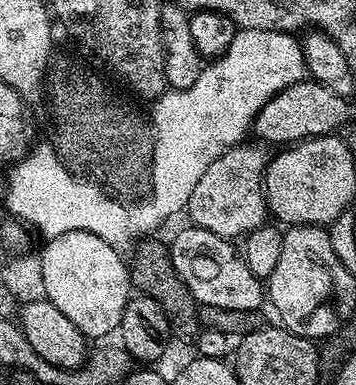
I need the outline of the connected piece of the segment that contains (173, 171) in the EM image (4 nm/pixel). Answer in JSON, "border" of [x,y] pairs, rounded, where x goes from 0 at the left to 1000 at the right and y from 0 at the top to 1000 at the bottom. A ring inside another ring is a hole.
{"border":[[[671,75],[652,114],[640,114],[640,135],[570,169],[539,229],[469,231],[430,268],[435,379],[455,379],[455,390],[433,395],[421,514],[402,512],[388,519],[402,525],[379,535],[348,535],[284,491],[230,494],[230,535],[242,535],[230,587],[264,587],[264,556],[275,556],[275,587],[264,587],[264,597],[287,597],[287,621],[323,649],[362,652],[390,623],[430,610],[421,605],[449,595],[486,556],[508,558],[520,548],[539,488],[551,488],[596,416],[629,405],[629,395],[688,361],[680,358],[688,348],[705,345],[719,301],[764,249],[820,218],[862,210],[862,203],[848,112],[823,86]],[[298,545],[320,545],[320,587],[287,587],[287,577],[298,577]]]}

